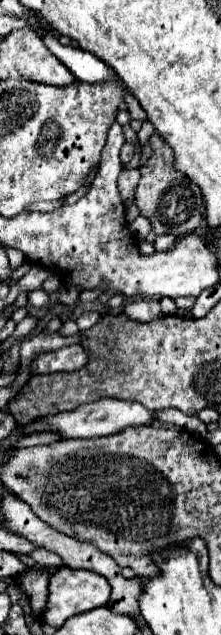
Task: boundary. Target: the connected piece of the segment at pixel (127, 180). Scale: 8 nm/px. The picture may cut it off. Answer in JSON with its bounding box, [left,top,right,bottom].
[118,168,140,208]

